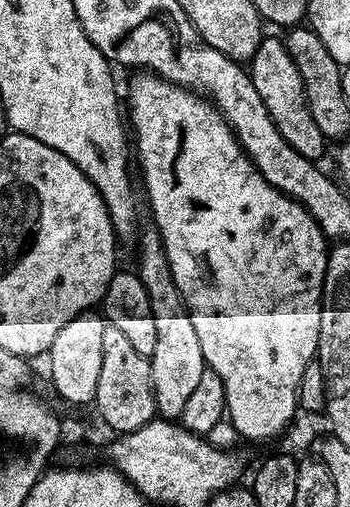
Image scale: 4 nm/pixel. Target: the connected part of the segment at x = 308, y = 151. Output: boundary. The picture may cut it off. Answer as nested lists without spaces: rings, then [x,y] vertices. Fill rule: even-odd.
[[[271,34],[264,35],[257,50],[249,61],[249,71],[253,86],[257,86],[257,94],[261,94],[261,102],[265,102],[265,110],[269,110],[269,118],[281,130],[281,138],[297,150],[307,160],[322,161],[323,151],[329,147],[328,141],[317,130],[317,122],[313,122],[313,114],[307,105],[307,95],[299,68],[293,62],[286,43]]]

